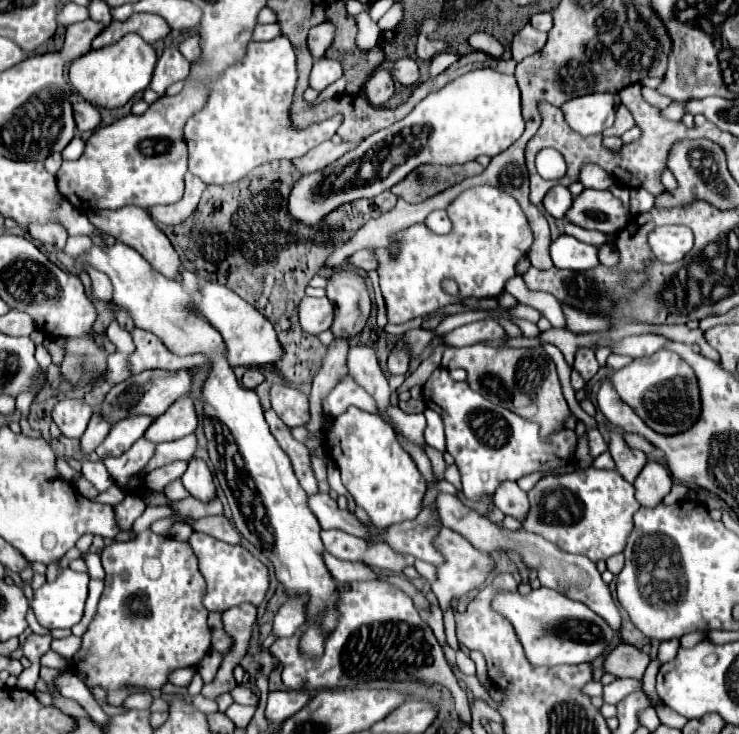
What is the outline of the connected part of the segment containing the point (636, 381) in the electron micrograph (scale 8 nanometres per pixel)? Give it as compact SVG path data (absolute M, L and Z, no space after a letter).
M662 349L650 357L636 357L630 365L612 371L608 377L622 403L630 405L632 411L654 431L672 435L686 431L694 425L700 415L700 393L696 375L690 365L674 351Z

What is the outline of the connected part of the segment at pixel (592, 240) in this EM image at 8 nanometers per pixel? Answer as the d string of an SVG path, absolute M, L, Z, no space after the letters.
M566 223L564 231L566 234L572 235L578 240L591 245L596 245L596 247L602 247L604 243L608 243L608 239L614 237L614 235L606 235L606 233L599 231L587 230L572 223Z

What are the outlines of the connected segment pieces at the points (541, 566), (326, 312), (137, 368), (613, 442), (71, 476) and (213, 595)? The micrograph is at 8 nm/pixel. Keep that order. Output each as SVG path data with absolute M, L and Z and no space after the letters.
M440 493L436 497L436 505L438 505L438 511L440 511L440 517L442 517L444 527L460 533L476 549L486 551L486 553L492 553L492 551L512 551L512 553L518 553L520 559L522 559L522 563L528 569L534 569L538 573L538 579L540 579L540 583L544 587L556 589L556 591L564 593L564 595L568 595L568 597L572 597L576 601L582 601L594 613L598 613L600 617L604 617L614 631L620 629L620 615L618 615L618 609L616 609L614 599L610 595L610 589L602 581L596 565L588 557L568 555L566 551L560 551L560 547L554 547L554 543L548 543L546 539L540 539L540 535L532 535L530 531L522 531L522 529L510 531L510 529L504 529L498 523L490 521L488 517L484 517L484 515L476 513L474 509L466 507L456 495Z
M304 297L298 305L298 317L300 325L306 333L318 335L326 329L330 329L334 321L334 305L330 299L314 299L314 297Z
M144 329L132 331L136 351L130 355L130 365L134 373L142 373L148 369L166 369L166 371L180 371L180 369L192 369L192 367L204 367L206 359L202 355L192 357L178 357L166 349L166 345Z
M608 423L608 431L610 431L610 453L616 461L616 469L618 473L628 481L628 483L634 483L634 479L638 477L638 473L644 469L646 465L646 455L638 449L630 449L626 445L626 441L622 439L622 429L614 427Z
M58 459L58 471L68 479L68 481L78 481L78 479L82 479L82 473L80 471L76 471L76 469L72 469L66 461L62 461L62 459Z
M192 533L188 541L198 557L200 571L206 579L204 607L208 611L226 611L240 605L242 601L260 605L268 591L268 569L244 547L232 547L218 539L208 539L206 533Z

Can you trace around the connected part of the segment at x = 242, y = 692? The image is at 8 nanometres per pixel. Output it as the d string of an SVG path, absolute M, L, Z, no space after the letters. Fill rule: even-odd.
M244 685L234 687L232 697L234 697L234 701L240 703L240 705L258 705L258 697L256 697L248 687L244 687Z

